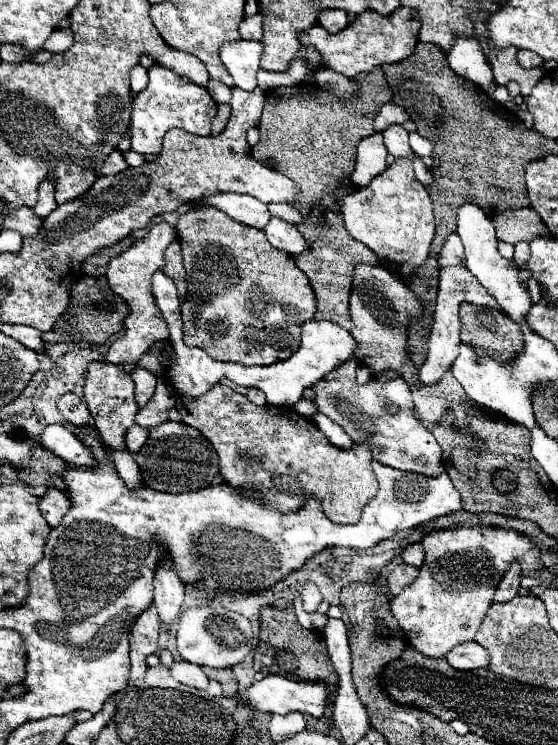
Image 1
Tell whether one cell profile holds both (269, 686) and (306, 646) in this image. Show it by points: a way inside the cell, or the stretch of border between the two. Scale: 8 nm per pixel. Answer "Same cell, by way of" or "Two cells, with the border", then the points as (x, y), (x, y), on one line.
Two cells, with the border (271, 674), (281, 675), (291, 680), (323, 681), (328, 684), (331, 695), (325, 717), (323, 719), (313, 718)

